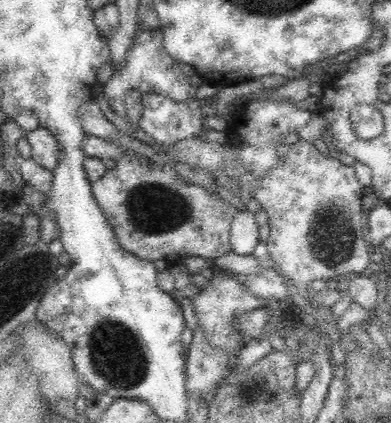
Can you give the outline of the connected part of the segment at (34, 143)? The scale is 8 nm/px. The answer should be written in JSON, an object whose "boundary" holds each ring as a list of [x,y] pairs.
{"boundary":[[[38,127],[32,132],[26,134],[26,138],[31,146],[31,157],[38,161],[39,165],[54,169],[60,162],[60,154],[62,154],[62,145],[52,135],[52,131],[48,128]]]}

